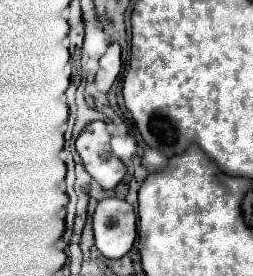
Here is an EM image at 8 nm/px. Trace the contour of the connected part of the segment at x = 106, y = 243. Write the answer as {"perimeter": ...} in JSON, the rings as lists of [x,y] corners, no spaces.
{"perimeter":[[[104,198],[94,210],[96,248],[110,260],[130,252],[136,240],[136,210],[122,198]]]}

